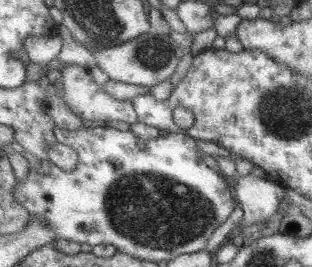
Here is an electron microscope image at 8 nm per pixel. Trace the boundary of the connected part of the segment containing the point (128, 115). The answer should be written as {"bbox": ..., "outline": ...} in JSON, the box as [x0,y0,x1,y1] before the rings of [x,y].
{"bbox":[53,64,138,125],"outline":[[[69,64],[61,70],[61,73],[61,84],[53,85],[53,87],[58,90],[58,94],[63,99],[63,103],[78,118],[86,121],[121,121],[129,125],[138,122],[131,102],[115,100],[115,98],[111,98],[105,94],[101,85],[93,81],[86,67]]]}

